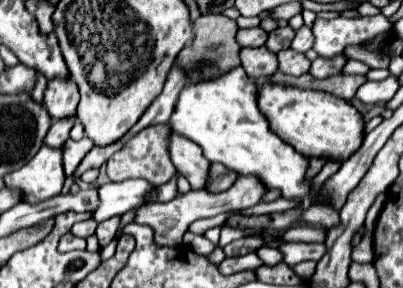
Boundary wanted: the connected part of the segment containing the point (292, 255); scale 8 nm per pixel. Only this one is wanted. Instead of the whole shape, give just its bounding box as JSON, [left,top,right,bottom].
[279,242,327,268]

